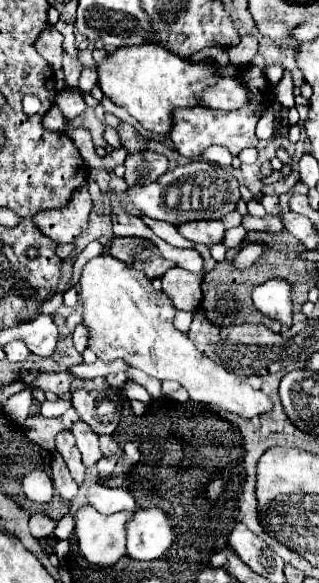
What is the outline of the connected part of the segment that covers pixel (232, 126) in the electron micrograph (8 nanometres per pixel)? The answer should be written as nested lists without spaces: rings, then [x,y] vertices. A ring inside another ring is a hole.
[[[267,78],[263,82],[263,86],[265,86],[265,98],[251,98],[245,106],[241,106],[237,110],[220,110],[216,113],[214,110],[199,105],[177,108],[173,112],[173,132],[169,132],[169,138],[175,142],[179,154],[187,156],[187,158],[197,158],[205,148],[209,148],[213,144],[225,146],[233,156],[237,156],[245,148],[255,148],[259,142],[255,136],[255,126],[257,126],[259,118],[263,116],[263,112],[273,104],[273,94],[267,88]]]

